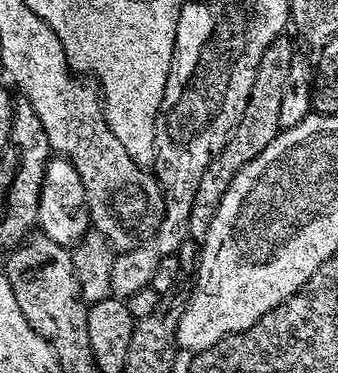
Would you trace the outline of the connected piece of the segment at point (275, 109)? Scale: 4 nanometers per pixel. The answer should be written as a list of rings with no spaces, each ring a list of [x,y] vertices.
[[[290,33],[279,34],[273,44],[261,52],[261,64],[257,64],[257,76],[253,76],[253,88],[249,88],[249,100],[241,120],[233,128],[233,132],[227,137],[227,142],[217,152],[215,159],[205,168],[205,176],[201,176],[201,184],[197,184],[197,196],[193,196],[193,212],[189,212],[187,221],[187,239],[179,246],[180,267],[190,268],[198,267],[199,251],[201,249],[200,240],[209,232],[209,224],[229,188],[233,184],[233,176],[249,164],[271,141],[279,135],[279,121],[281,120],[281,91],[285,88],[285,80],[289,77],[289,68],[293,60],[297,57],[297,50],[291,43]]]

